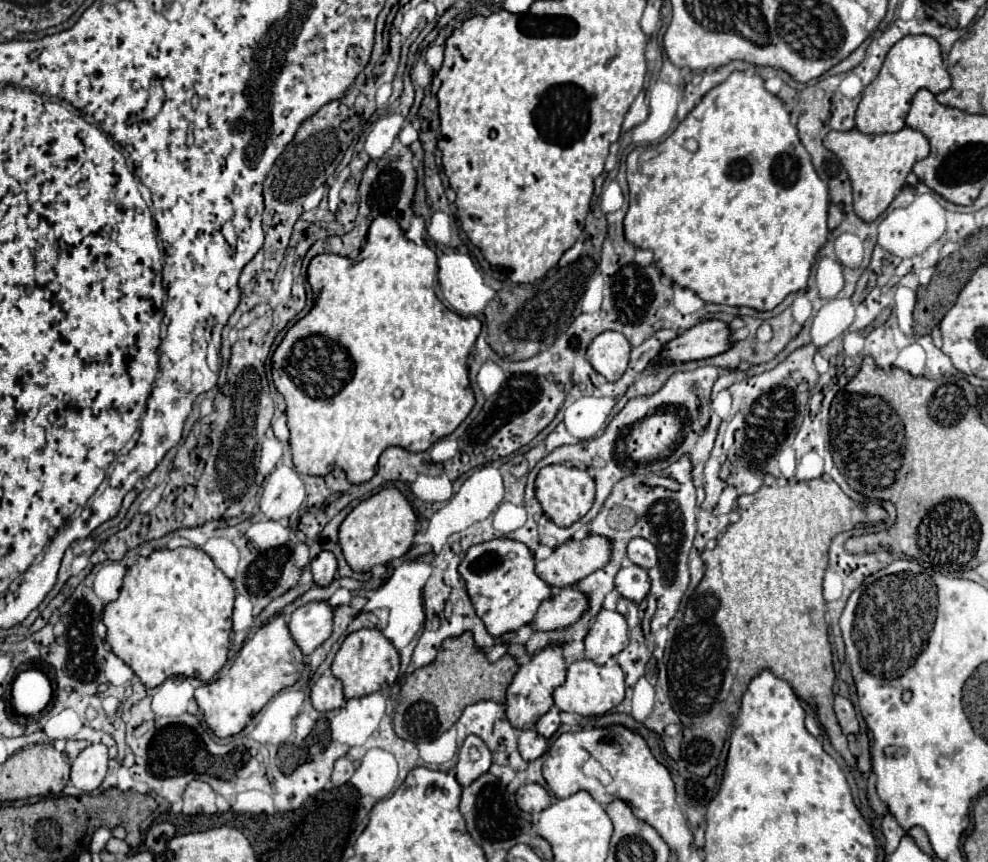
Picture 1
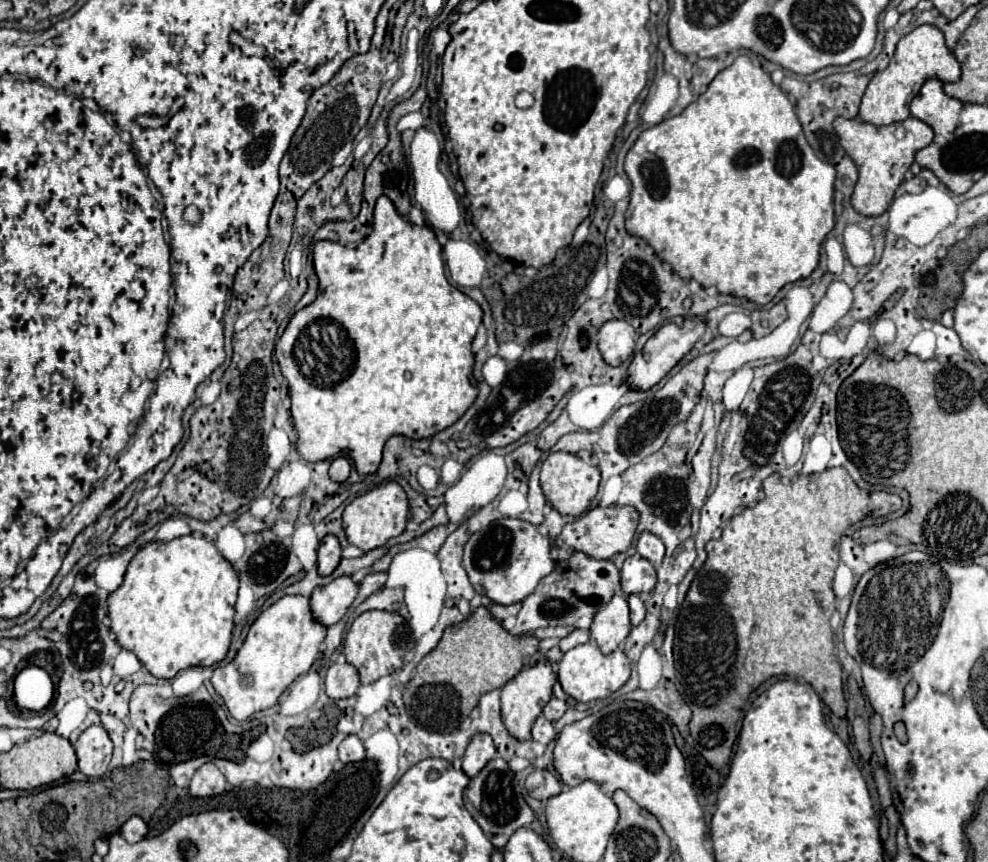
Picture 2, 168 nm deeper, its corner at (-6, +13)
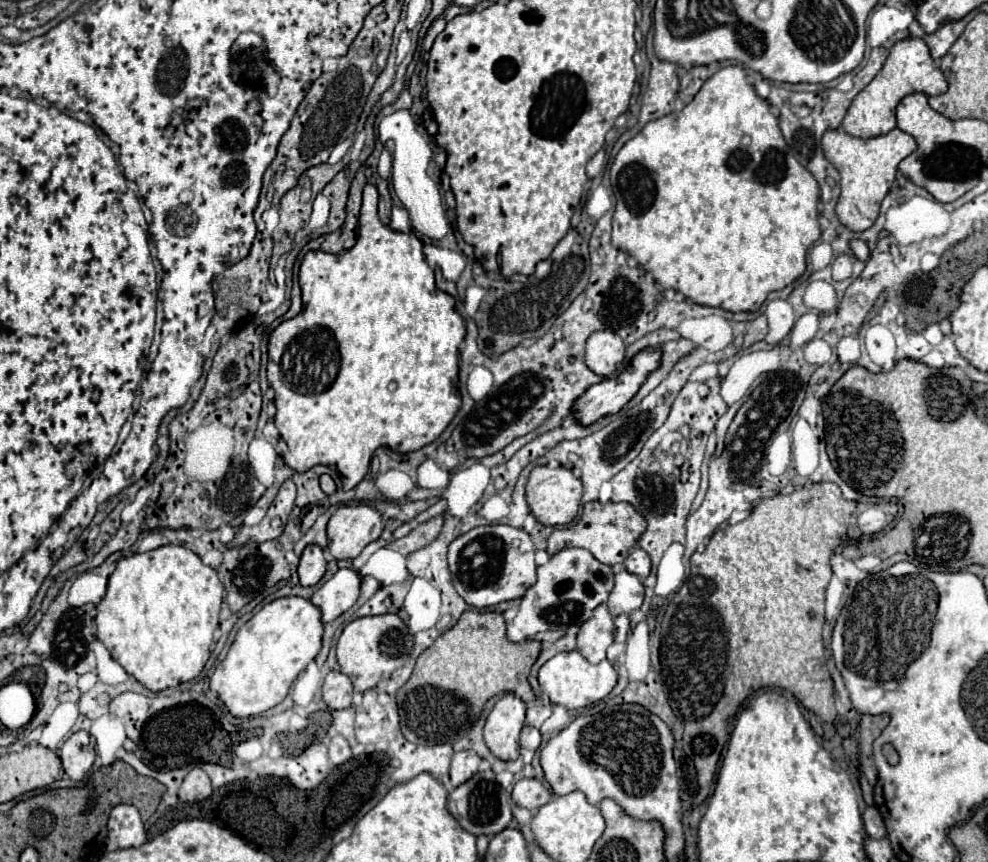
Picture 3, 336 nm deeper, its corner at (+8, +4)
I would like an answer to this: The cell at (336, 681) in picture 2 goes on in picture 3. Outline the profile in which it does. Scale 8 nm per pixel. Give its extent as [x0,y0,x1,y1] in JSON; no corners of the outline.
[323,672,353,710]

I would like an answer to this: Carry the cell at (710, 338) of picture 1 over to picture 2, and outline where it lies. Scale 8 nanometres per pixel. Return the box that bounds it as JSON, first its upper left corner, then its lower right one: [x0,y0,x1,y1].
[625,317,705,391]

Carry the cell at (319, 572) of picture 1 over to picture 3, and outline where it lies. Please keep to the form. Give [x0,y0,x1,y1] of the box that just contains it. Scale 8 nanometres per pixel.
[299,544,327,586]

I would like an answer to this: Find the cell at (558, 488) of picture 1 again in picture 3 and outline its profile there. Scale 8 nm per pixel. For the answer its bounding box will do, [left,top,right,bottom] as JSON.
[527,466,583,526]

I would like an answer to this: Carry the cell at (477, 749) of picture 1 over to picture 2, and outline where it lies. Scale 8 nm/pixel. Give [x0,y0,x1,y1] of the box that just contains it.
[463,735,497,777]

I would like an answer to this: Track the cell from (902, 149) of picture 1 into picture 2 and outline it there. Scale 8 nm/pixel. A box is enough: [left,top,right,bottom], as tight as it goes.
[833,117,933,217]

